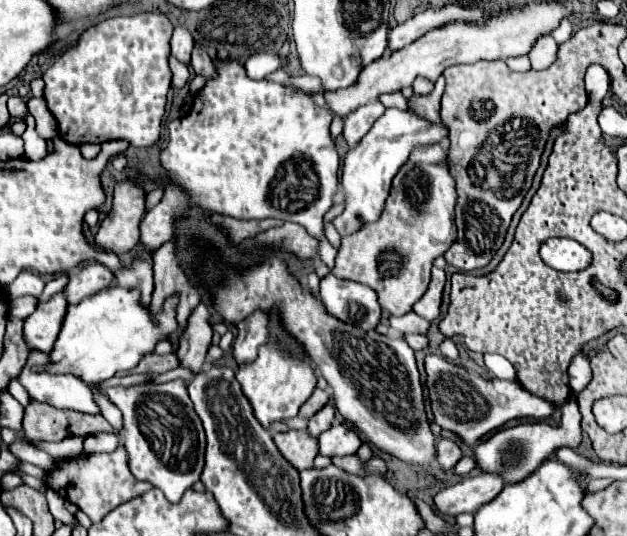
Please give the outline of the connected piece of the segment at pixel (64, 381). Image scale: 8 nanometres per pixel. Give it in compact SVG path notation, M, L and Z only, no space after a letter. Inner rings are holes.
M30 349L28 361L18 375L18 381L26 387L32 399L50 403L58 409L74 409L82 413L100 413L92 401L92 389L70 373L48 373L44 371L50 365L50 353ZM40 367L40 371L34 371Z

